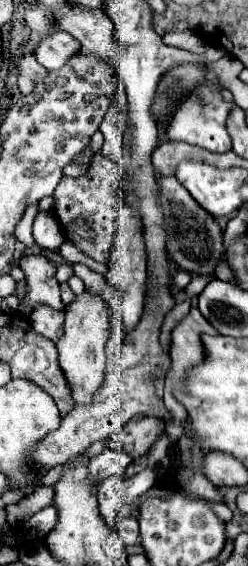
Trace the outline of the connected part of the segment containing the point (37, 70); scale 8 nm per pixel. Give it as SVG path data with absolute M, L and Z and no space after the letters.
M32 54L30 56L24 56L20 60L18 70L20 70L20 74L18 74L18 88L20 88L22 94L28 94L34 88L34 84L42 76L46 76L46 72L48 72L42 64L38 64L38 60Z

